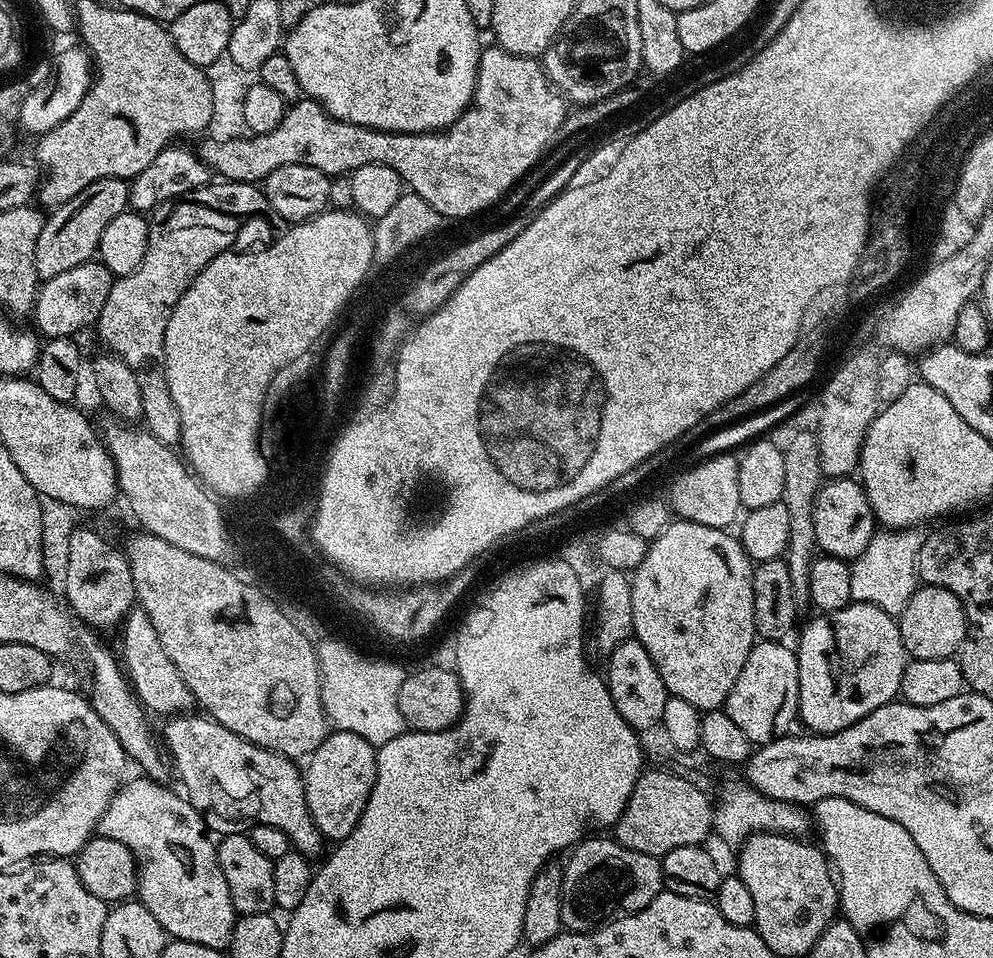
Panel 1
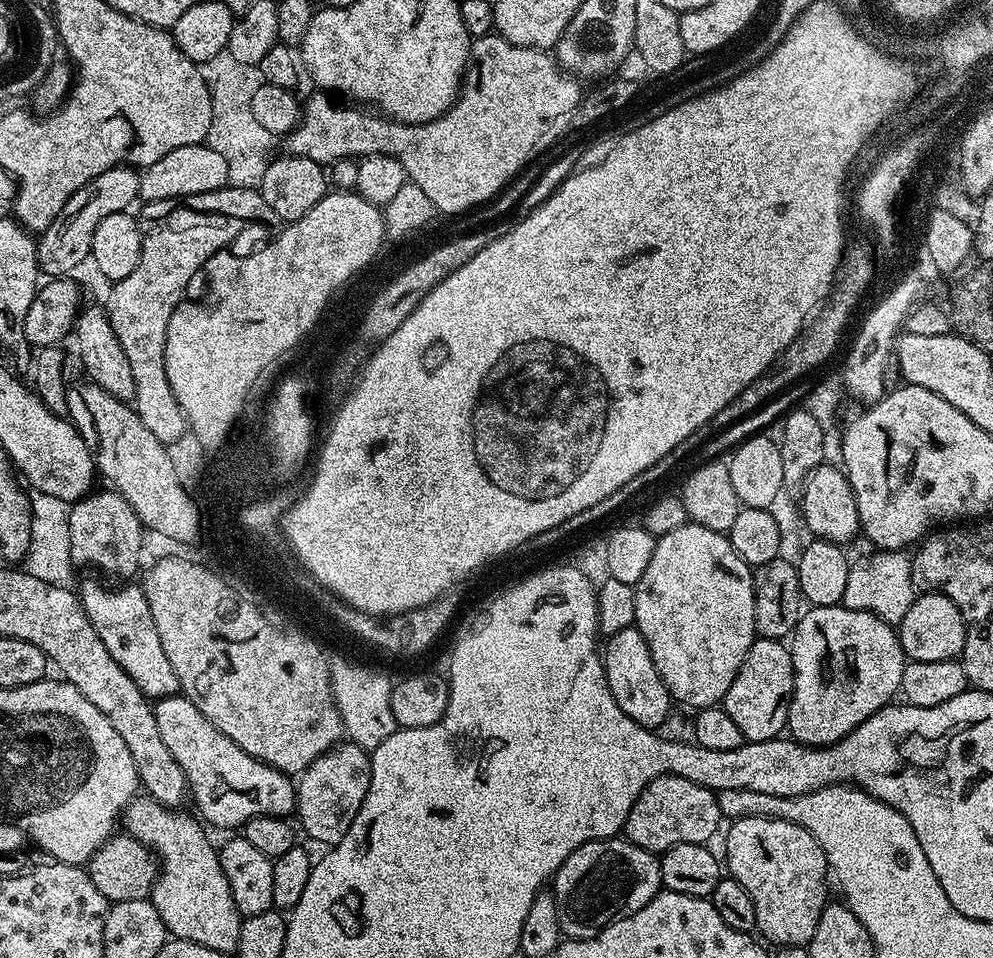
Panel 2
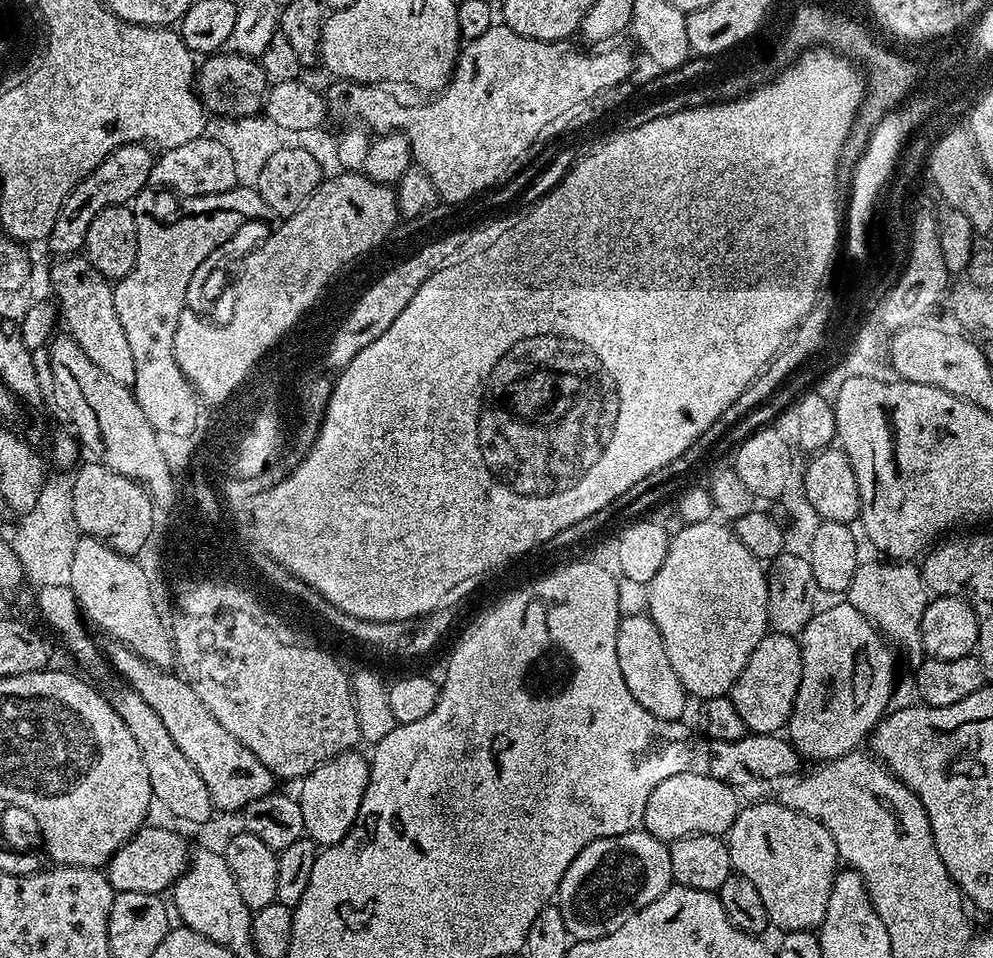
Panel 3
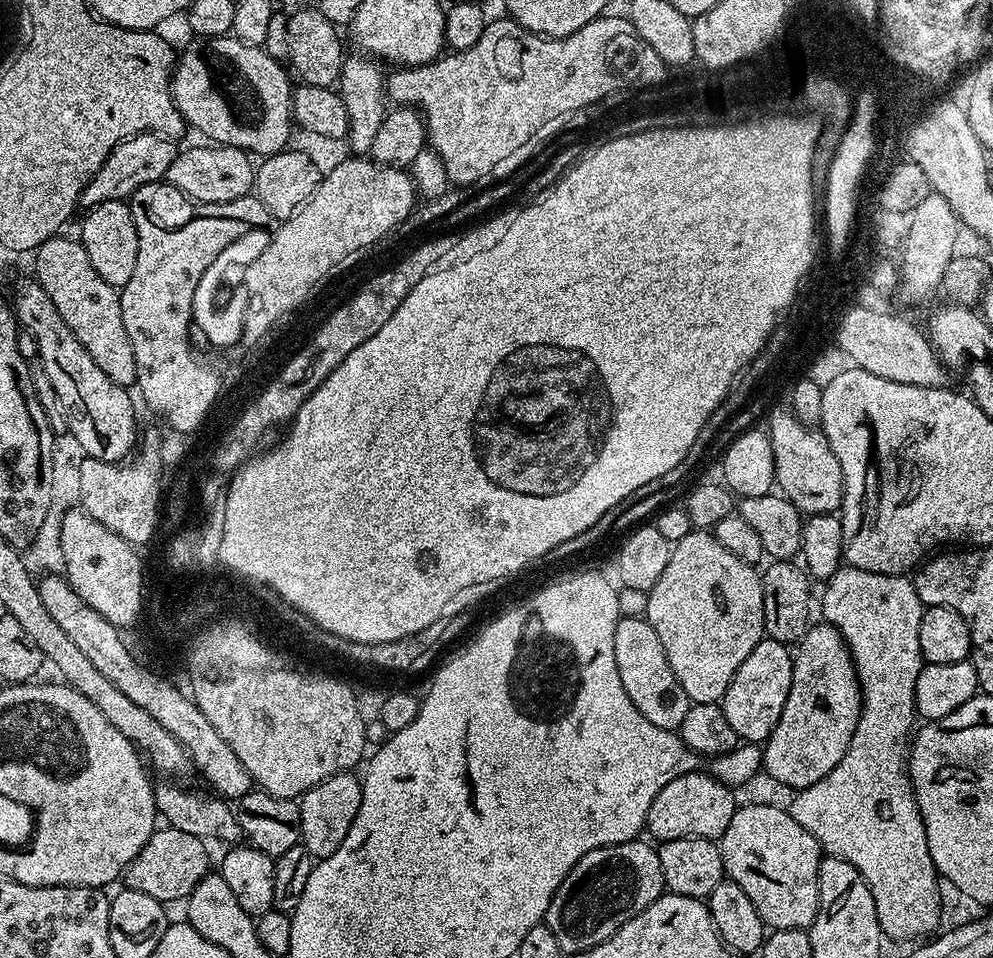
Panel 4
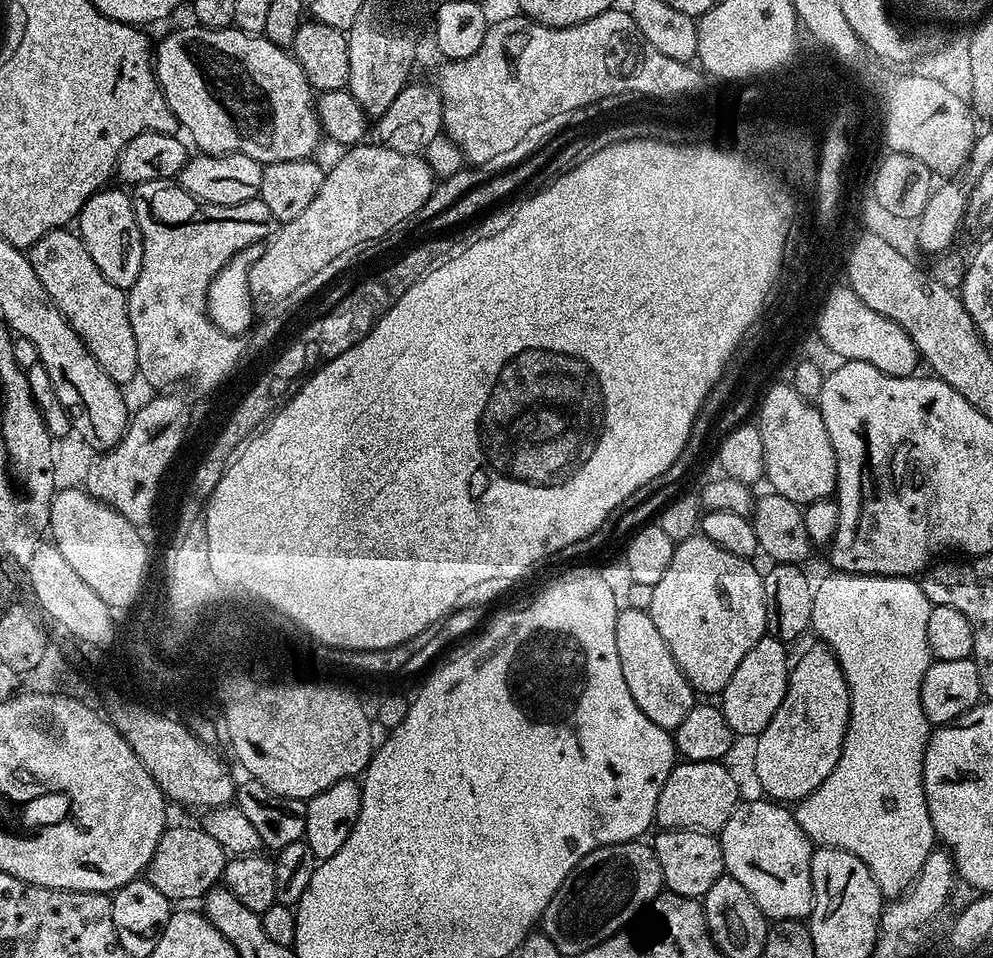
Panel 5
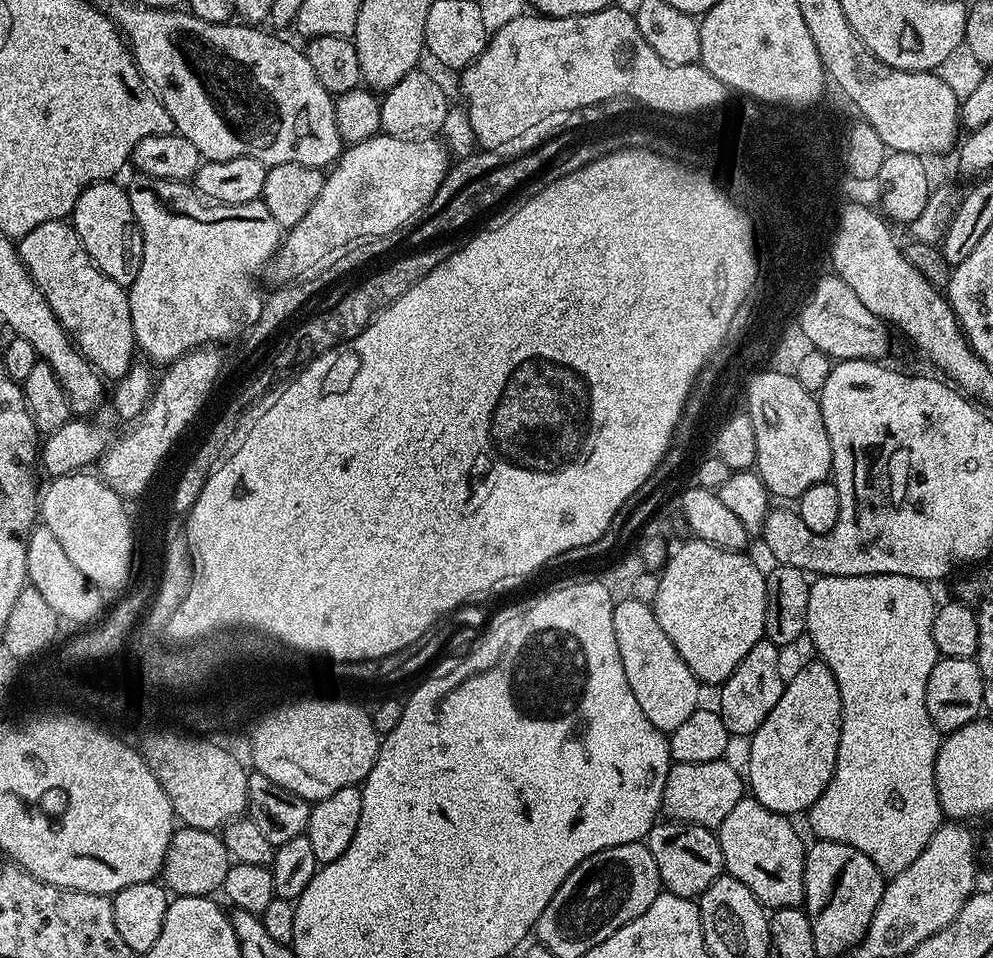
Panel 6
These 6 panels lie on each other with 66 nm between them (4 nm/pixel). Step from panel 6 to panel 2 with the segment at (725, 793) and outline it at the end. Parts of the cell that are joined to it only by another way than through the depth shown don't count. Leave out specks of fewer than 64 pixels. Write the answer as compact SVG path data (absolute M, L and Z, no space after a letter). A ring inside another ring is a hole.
M687 775L659 776L650 781L642 790L638 802L630 810L622 832L631 842L648 852L663 854L667 848L679 844L707 845L708 839L722 823L716 793L711 788L703 788L695 779Z

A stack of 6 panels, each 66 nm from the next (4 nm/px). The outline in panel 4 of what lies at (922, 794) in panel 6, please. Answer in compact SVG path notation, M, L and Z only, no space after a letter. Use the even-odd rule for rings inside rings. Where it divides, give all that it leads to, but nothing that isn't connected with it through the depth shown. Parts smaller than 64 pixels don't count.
M841 566L826 581L825 588L828 589L820 608L824 611L823 619L844 635L844 641L852 651L856 676L860 680L860 717L850 746L846 754L842 754L842 762L838 762L826 778L814 782L814 786L799 789L786 810L798 826L814 834L825 853L841 856L860 871L874 896L880 931L887 939L888 936L892 940L912 940L915 936L928 938L941 927L941 881L930 858L928 828L916 805L907 765L910 737L918 720L914 686L926 663L918 642L918 626L922 626L925 605L916 592L915 583L907 575L887 576Z

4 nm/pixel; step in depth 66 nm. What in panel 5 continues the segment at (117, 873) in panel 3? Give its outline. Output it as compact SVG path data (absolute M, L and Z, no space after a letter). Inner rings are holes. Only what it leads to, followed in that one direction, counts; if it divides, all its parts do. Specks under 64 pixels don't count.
M200 826L194 828L165 827L162 838L154 850L146 869L146 878L150 886L156 887L161 894L173 902L196 900L207 896L208 891L221 883L226 863L226 851L222 845L203 831Z

